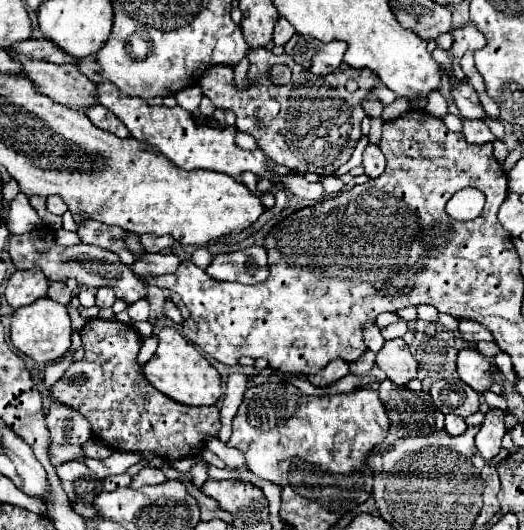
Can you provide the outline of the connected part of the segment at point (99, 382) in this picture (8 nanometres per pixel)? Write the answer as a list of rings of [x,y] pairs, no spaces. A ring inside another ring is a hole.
[[[90,319],[80,335],[84,359],[64,373],[50,395],[80,411],[92,423],[96,439],[114,451],[156,451],[160,457],[174,461],[198,455],[204,449],[204,443],[218,435],[220,411],[216,407],[182,407],[180,403],[170,403],[166,395],[158,395],[158,391],[146,383],[142,367],[138,365],[142,337],[134,327],[120,321]],[[72,383],[82,385],[68,387]]]

